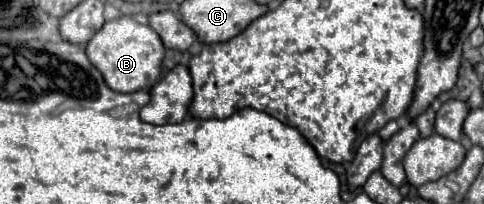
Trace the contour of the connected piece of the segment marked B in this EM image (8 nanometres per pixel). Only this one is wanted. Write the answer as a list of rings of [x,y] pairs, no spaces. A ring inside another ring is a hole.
[[[121,16],[117,20],[105,22],[103,28],[87,44],[87,56],[91,64],[103,74],[107,86],[115,92],[137,92],[149,90],[161,76],[163,62],[163,42],[147,24],[135,22],[131,16]]]

